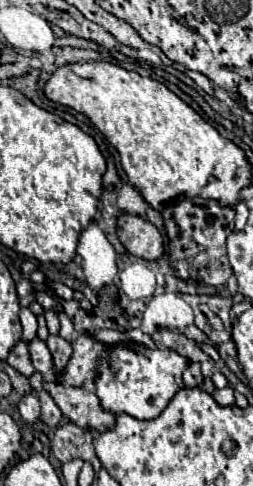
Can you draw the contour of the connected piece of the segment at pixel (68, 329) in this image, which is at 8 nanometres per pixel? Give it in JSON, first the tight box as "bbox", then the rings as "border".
{"bbox":[58,312,74,342],"border":[[[58,312],[58,320],[60,320],[60,336],[68,342],[72,342],[72,336],[74,336],[74,326],[70,322],[70,318],[64,314],[64,312]]]}

